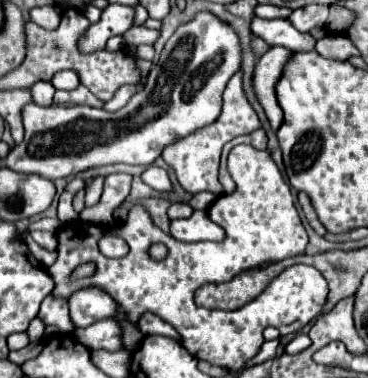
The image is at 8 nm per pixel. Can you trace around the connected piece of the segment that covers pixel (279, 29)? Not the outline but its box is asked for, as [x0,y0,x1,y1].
[250,17,317,52]

